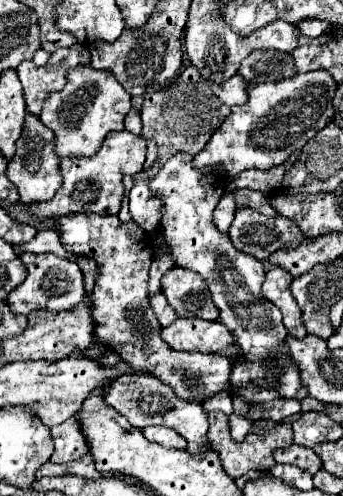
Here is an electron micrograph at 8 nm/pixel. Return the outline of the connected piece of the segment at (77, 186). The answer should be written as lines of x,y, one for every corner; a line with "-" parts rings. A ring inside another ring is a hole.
127,130
113,132
105,138
101,150
93,156
69,156
61,160
63,184
55,192
53,200
31,206
31,216
39,220
49,220
53,216
67,216
73,212
83,214
117,214
123,200
123,176
137,174
143,170
147,154
147,142
141,136
135,136

